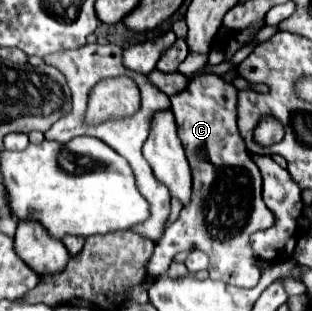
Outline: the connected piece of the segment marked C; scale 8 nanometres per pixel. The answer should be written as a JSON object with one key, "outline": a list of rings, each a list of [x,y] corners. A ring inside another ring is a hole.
{"outline":[[[198,75],[170,101],[178,137],[192,169],[192,201],[156,243],[146,273],[152,279],[164,275],[176,253],[196,247],[210,257],[210,279],[244,289],[254,287],[258,285],[260,269],[254,267],[248,237],[258,229],[272,227],[276,215],[262,201],[258,165],[236,127],[236,87],[218,75]]]}

